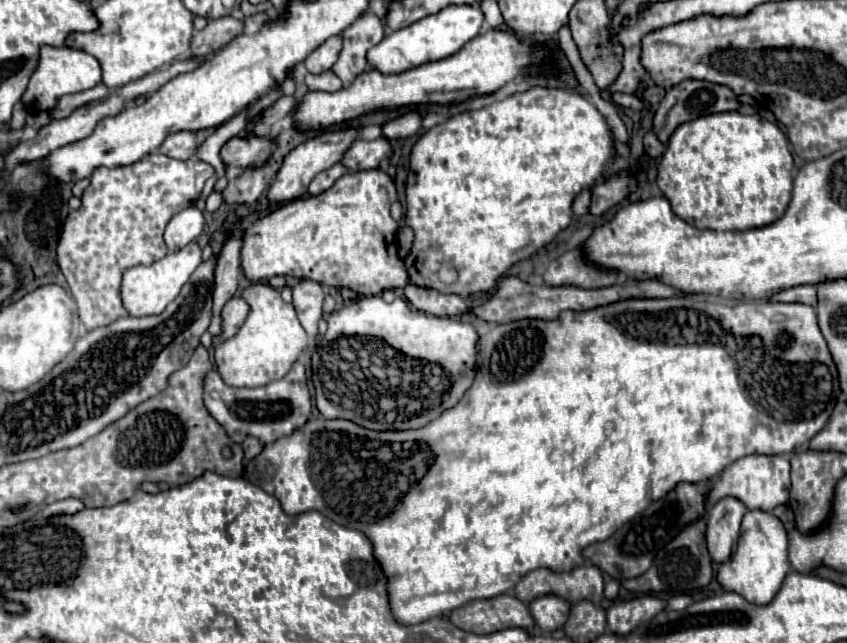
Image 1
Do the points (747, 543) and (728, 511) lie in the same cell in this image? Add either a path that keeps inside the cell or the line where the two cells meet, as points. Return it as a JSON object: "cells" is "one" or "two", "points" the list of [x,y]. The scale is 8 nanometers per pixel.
{"cells":"two","points":[[720,565],[728,562],[732,555],[733,545],[735,545],[735,541],[739,538],[741,523],[747,510]]}

